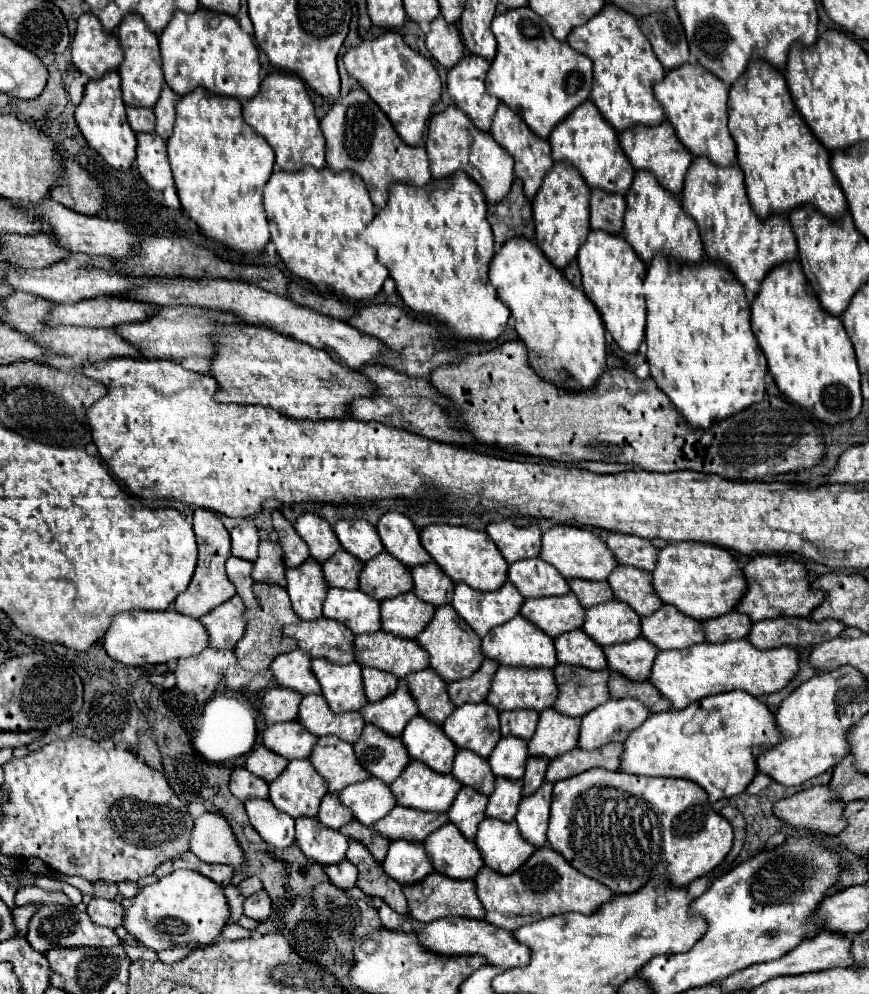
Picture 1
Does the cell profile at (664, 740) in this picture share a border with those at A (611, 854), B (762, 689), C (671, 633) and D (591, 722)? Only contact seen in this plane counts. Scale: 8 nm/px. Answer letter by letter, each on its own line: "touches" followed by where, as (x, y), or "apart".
A: touches (670, 777)
B: touches (695, 701)
C: apart
D: touches (637, 727)

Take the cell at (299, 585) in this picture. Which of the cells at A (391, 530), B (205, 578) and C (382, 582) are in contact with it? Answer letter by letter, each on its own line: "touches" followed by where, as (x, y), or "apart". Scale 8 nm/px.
A: apart
B: apart
C: apart

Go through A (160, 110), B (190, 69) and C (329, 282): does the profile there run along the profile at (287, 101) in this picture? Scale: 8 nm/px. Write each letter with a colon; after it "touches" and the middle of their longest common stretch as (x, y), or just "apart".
A: apart
B: touches (258, 91)
C: touches (301, 169)

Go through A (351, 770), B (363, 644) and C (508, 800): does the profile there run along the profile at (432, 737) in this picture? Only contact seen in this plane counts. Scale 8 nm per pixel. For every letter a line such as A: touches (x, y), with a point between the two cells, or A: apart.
A: apart
B: apart
C: apart

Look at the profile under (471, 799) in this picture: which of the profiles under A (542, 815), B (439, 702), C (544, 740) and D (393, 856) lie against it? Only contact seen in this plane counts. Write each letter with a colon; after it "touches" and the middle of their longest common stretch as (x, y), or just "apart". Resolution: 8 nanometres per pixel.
A: apart
B: apart
C: apart
D: apart

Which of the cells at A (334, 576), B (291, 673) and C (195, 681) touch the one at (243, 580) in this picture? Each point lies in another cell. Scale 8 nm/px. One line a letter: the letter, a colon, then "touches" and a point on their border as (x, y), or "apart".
A: apart
B: apart
C: apart

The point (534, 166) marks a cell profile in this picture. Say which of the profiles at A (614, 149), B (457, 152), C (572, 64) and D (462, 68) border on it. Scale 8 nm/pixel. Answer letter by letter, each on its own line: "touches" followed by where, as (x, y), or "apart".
A: touches (550, 150)
B: touches (504, 151)
C: touches (523, 120)
D: touches (493, 117)

